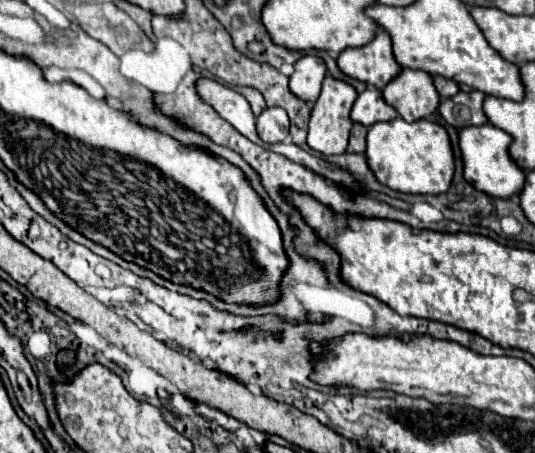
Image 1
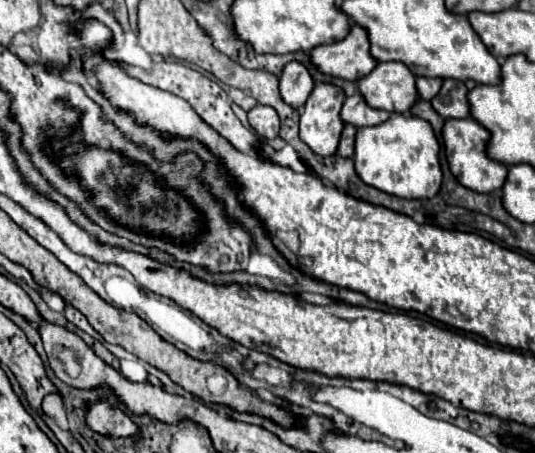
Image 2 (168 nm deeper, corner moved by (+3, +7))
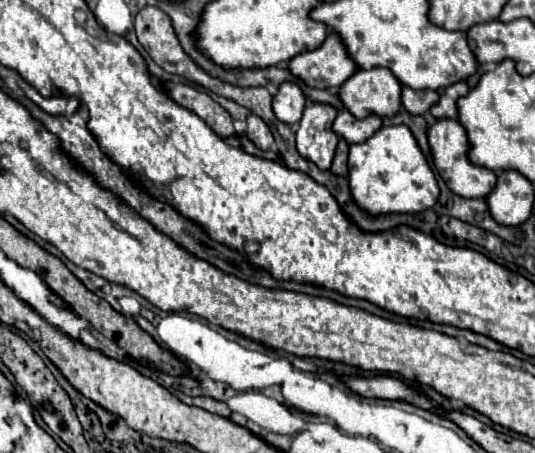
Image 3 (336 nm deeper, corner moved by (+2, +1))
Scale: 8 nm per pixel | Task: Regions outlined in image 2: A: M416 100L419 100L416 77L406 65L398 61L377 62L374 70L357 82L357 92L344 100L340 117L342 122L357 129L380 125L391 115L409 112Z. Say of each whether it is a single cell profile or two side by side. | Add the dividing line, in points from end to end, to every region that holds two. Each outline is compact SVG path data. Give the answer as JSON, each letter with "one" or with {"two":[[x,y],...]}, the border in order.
{"A":{"two":[[356,92],[364,98],[369,106],[387,110],[392,114]]}}

